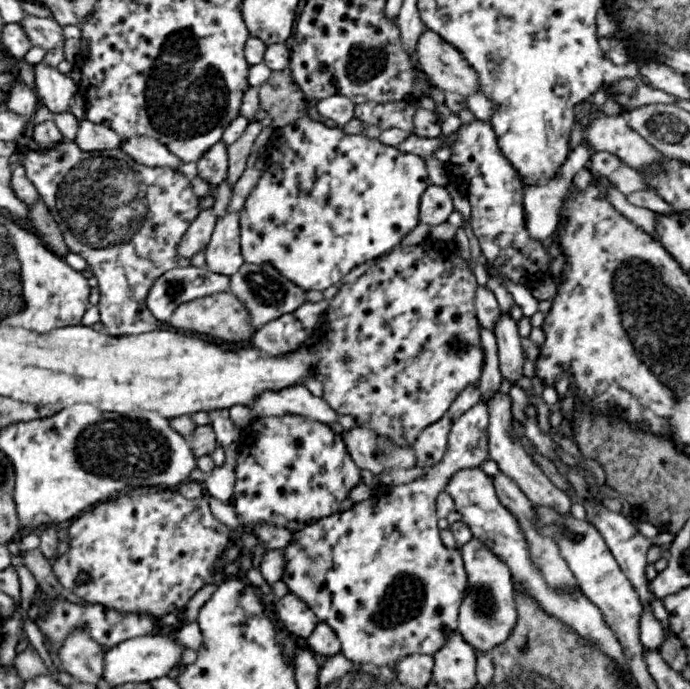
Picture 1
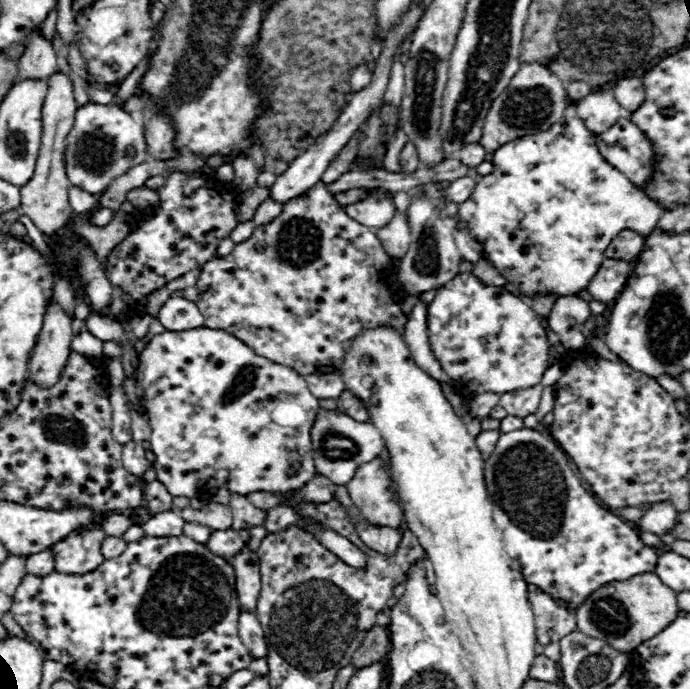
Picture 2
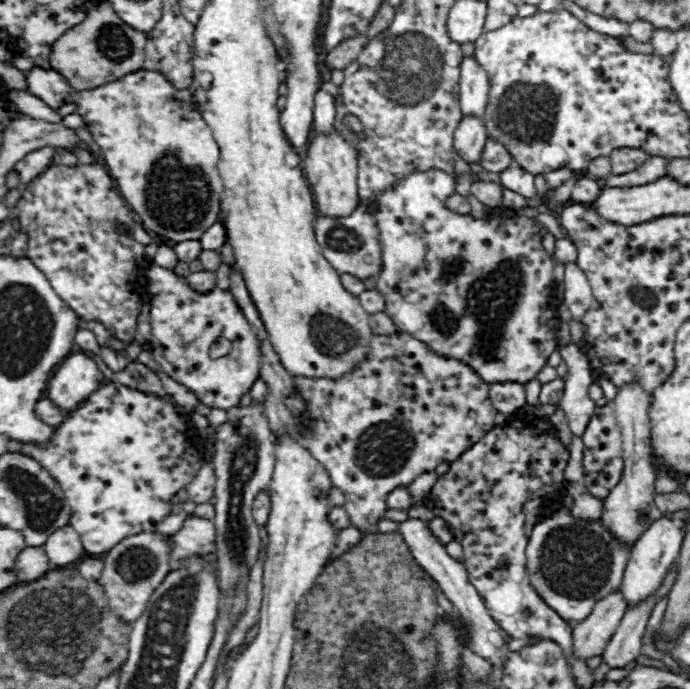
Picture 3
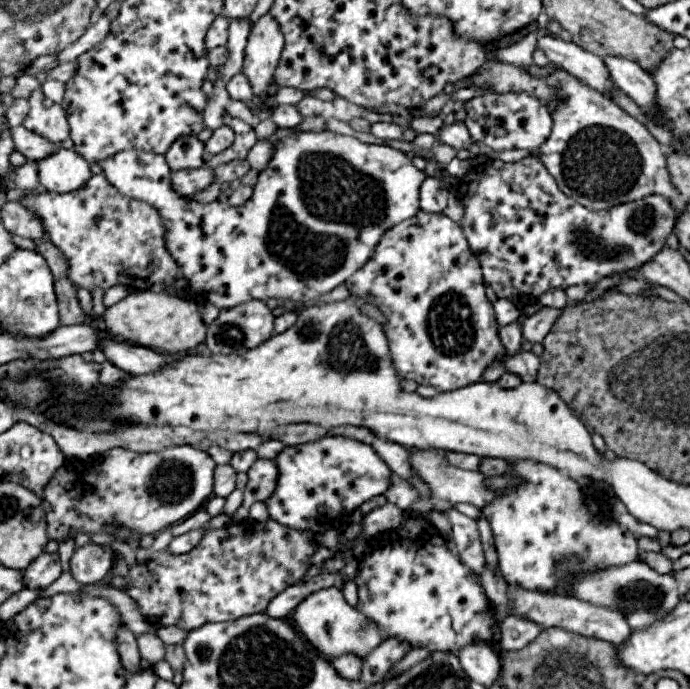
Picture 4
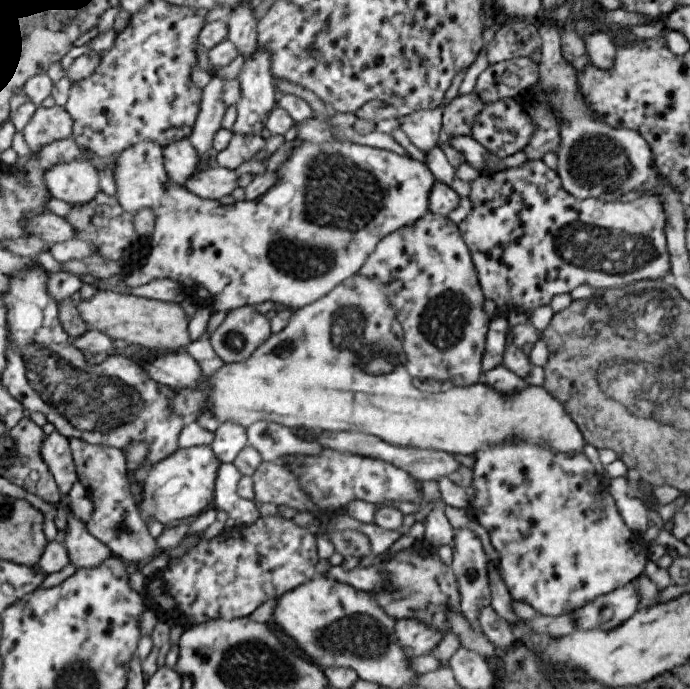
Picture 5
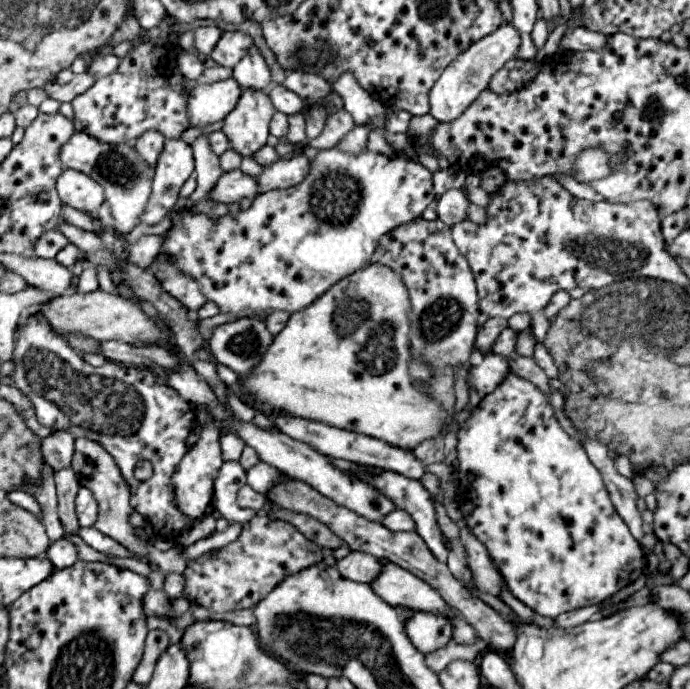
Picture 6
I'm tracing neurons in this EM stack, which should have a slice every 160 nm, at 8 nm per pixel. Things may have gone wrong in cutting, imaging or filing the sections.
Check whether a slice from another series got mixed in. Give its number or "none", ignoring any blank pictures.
none

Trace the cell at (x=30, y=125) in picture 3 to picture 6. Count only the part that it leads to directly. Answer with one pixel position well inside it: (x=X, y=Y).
(x=66, y=486)

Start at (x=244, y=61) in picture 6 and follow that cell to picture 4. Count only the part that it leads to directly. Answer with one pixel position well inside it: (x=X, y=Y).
(x=240, y=0)

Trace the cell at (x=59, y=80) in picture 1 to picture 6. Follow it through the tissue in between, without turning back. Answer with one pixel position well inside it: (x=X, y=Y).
(x=74, y=188)

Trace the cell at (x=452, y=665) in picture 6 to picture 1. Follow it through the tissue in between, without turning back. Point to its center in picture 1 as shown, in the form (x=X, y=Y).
(x=453, y=667)

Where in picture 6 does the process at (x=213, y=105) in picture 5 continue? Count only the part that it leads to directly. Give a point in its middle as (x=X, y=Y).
(x=207, y=167)

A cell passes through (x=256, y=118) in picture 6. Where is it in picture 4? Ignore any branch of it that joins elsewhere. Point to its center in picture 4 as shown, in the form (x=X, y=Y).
(x=265, y=41)

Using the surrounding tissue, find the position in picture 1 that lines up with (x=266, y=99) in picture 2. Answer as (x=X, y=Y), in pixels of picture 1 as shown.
(x=601, y=374)

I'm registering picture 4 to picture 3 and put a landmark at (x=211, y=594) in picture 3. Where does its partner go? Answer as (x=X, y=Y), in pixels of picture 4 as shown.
(x=562, y=526)

